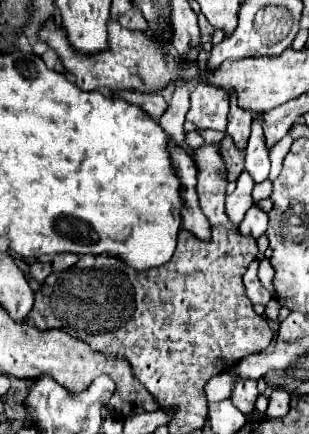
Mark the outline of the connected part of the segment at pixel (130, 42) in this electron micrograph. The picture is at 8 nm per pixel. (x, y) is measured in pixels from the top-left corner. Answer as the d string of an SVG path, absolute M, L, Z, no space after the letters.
M48 17L42 23L38 37L40 37L40 41L48 43L48 47L52 47L58 53L64 69L70 73L74 83L84 91L108 89L110 93L114 93L114 91L122 91L122 89L136 89L142 93L150 93L154 89L164 89L170 81L180 81L182 77L192 81L198 75L196 63L192 63L188 69L178 67L178 71L176 71L174 57L170 53L170 45L160 47L160 45L156 45L156 41L150 41L142 31L124 29L122 25L118 25L112 19L107 23L107 31L108 48L106 51L98 51L94 55L76 51L70 45L64 29L60 25L56 25L56 21L52 17Z

